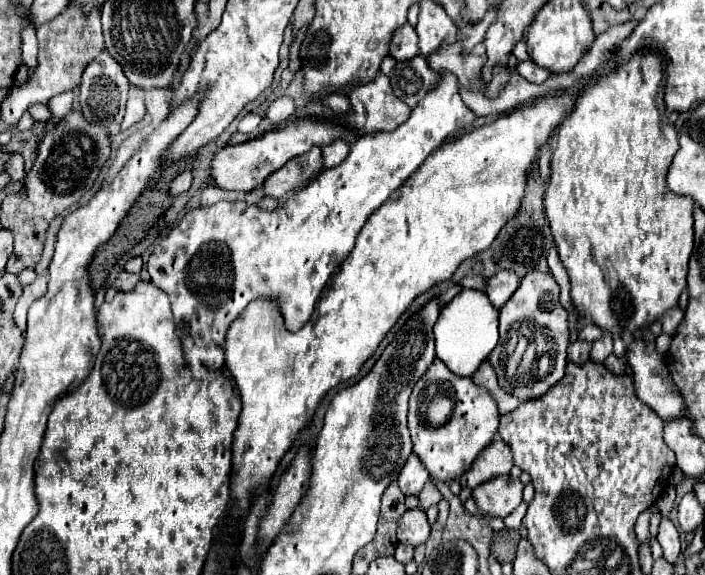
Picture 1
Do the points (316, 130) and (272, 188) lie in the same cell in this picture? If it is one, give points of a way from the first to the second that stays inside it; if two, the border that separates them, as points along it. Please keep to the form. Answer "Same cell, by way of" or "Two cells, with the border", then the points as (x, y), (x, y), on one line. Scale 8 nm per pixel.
Two cells, with the border (262, 187), (270, 173), (273, 173), (276, 169), (281, 169), (282, 165), (285, 165), (290, 159), (311, 151), (315, 146), (321, 148)

